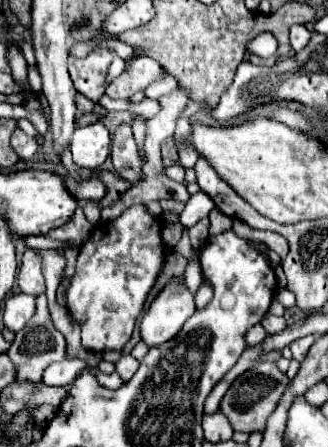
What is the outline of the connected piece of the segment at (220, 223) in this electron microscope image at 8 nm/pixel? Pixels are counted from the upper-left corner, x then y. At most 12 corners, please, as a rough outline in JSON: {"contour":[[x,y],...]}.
{"contour":[[219,209],[209,213],[209,235],[231,229],[231,217]]}

